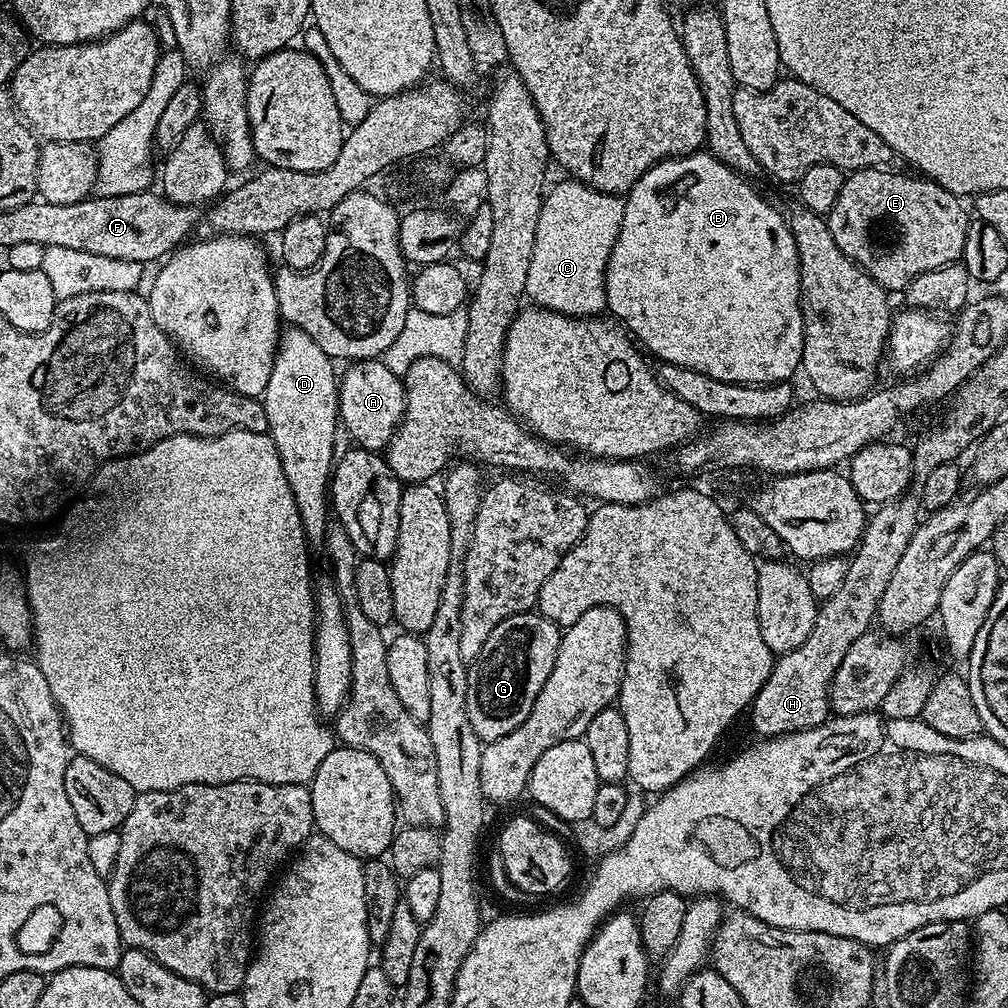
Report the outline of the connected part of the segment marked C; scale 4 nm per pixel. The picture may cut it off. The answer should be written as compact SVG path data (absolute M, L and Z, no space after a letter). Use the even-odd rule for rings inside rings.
M564 178L545 193L527 270L525 295L537 307L590 318L605 311L605 270L621 229L624 200Z

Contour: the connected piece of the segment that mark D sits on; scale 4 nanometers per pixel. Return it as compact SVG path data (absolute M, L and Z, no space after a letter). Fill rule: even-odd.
M289 327L283 333L282 339L276 349L276 357L274 358L274 370L270 370L270 382L266 382L266 390L262 397L262 403L266 410L266 422L268 423L267 435L272 437L274 446L278 450L278 458L282 462L282 470L286 474L286 482L290 482L290 490L294 494L294 502L298 508L298 518L301 519L302 530L304 537L309 542L323 541L324 537L328 535L330 527L330 481L332 478L332 470L334 467L334 457L336 452L336 428L338 432L338 417L340 414L340 386L338 383L338 368L331 356L326 354L326 350L322 350L322 346L318 346L318 342L314 342L314 338L310 338L310 334L306 334L306 330L301 328Z

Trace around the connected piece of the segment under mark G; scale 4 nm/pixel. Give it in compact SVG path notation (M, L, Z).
M536 610L516 612L506 622L494 626L490 638L486 638L486 646L482 646L480 659L468 669L466 686L466 714L474 734L482 742L502 738L526 722L538 690L546 686L546 678L554 670L561 635L561 625Z

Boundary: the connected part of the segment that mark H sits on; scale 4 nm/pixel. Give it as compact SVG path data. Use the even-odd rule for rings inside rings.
M905 494L889 504L881 504L867 517L864 535L858 547L851 553L844 569L844 581L829 600L816 609L814 630L810 638L794 650L783 653L773 663L770 678L758 690L750 705L752 728L757 737L783 736L785 732L801 732L823 724L830 716L832 679L846 658L846 650L873 627L877 619L882 594L890 583L910 538L914 538L916 526L922 516L917 497Z

